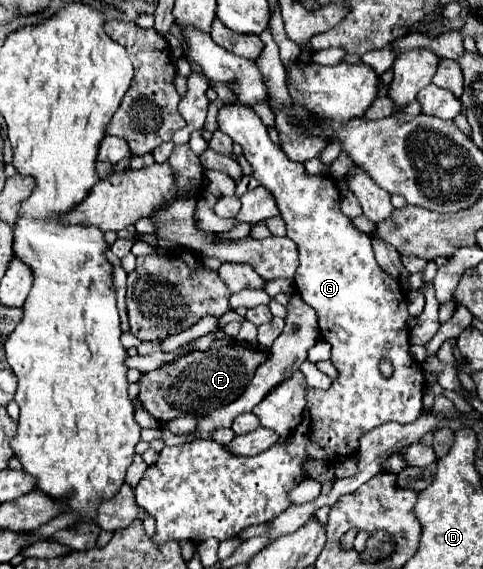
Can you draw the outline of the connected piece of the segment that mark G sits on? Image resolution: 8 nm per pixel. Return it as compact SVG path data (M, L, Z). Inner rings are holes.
M218 104L218 126L242 146L246 160L254 168L254 178L264 188L268 188L278 202L280 216L286 222L286 236L296 242L300 254L300 266L294 274L296 290L304 298L304 302L318 312L320 332L324 340L332 344L330 362L338 370L338 378L332 380L332 386L328 390L308 388L306 408L302 410L302 422L298 424L298 428L292 432L292 436L288 436L284 444L276 442L258 456L232 456L222 448L222 444L214 440L192 440L182 446L166 446L160 452L158 462L148 466L144 478L134 490L136 504L156 520L156 544L164 544L170 540L204 542L208 538L216 538L222 542L232 538L234 532L240 532L248 526L270 522L292 504L288 494L292 488L306 480L304 464L308 464L310 460L332 464L338 458L356 454L360 436L380 424L414 422L422 412L422 396L426 388L424 370L408 352L410 332L406 328L406 296L398 288L398 282L388 278L388 274L378 266L372 252L370 236L356 230L350 218L340 212L340 192L334 180L324 176L308 176L300 162L288 160L282 148L270 140L266 126L256 116L256 112L252 112L250 106ZM382 358L388 358L392 362L392 378L384 378L380 374L378 362Z

